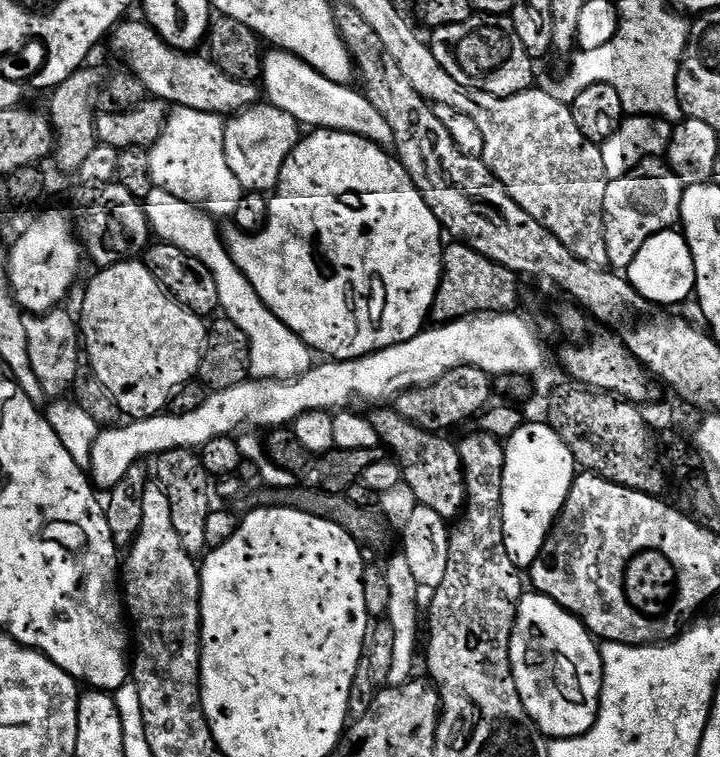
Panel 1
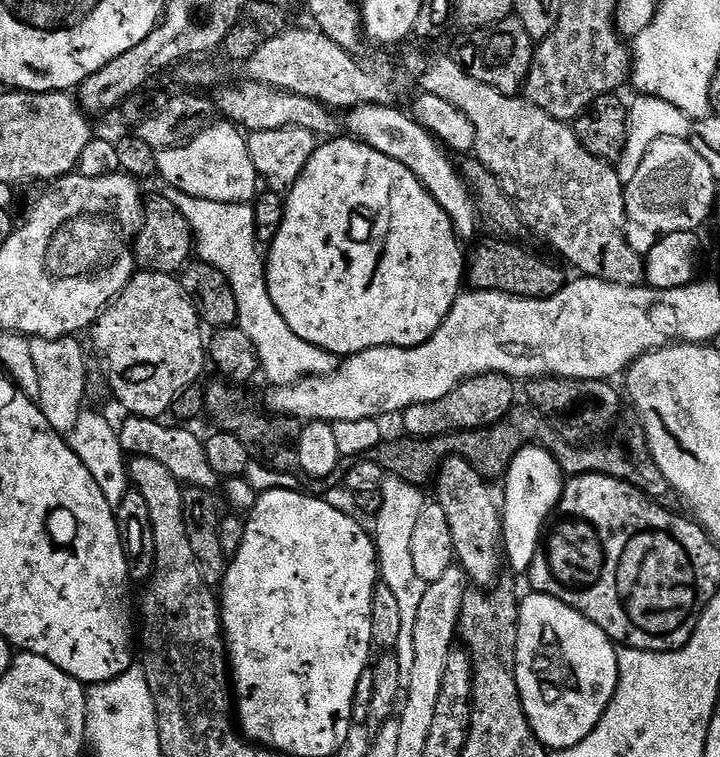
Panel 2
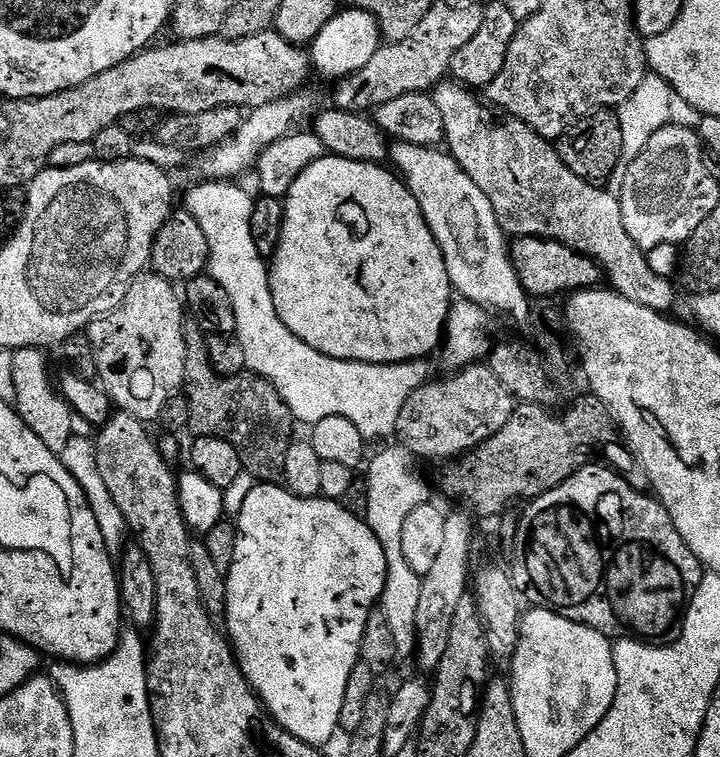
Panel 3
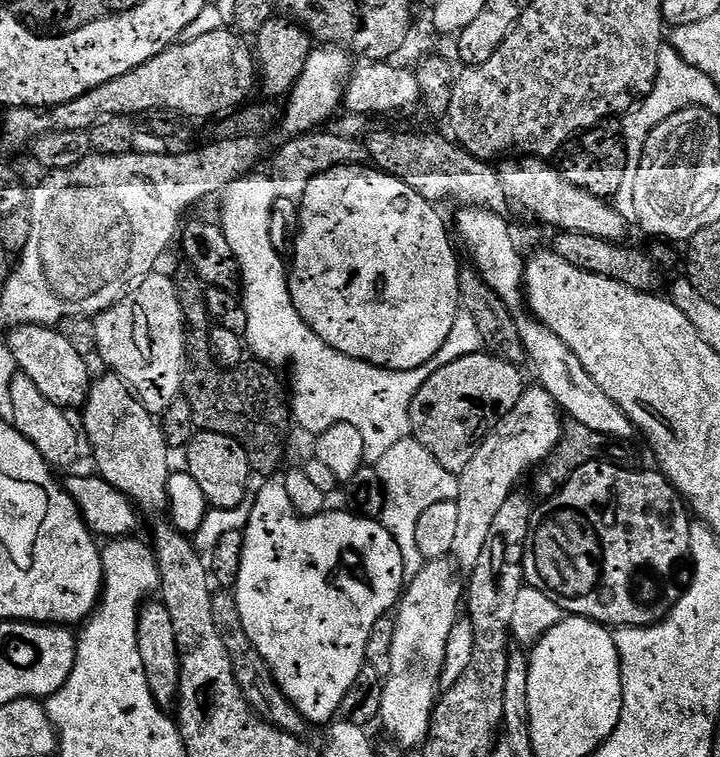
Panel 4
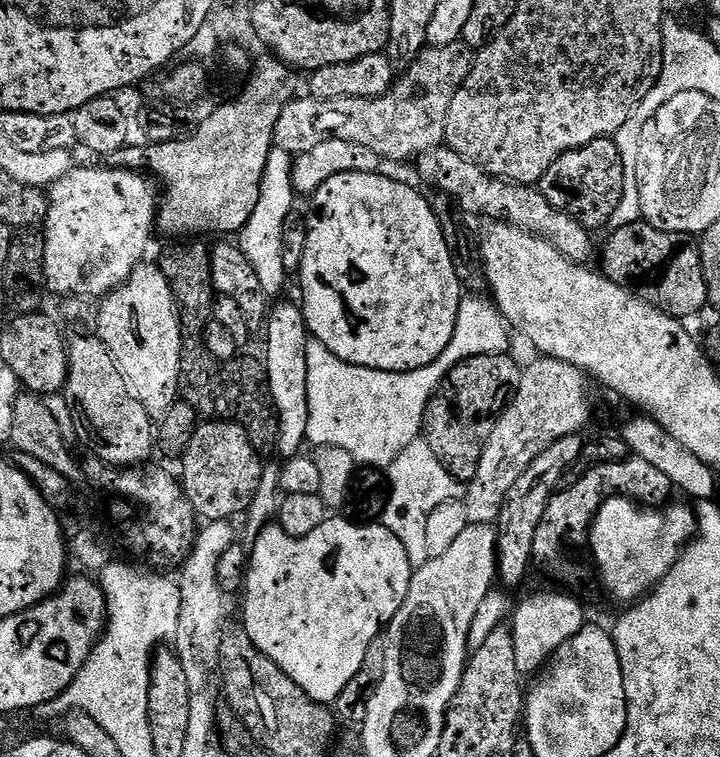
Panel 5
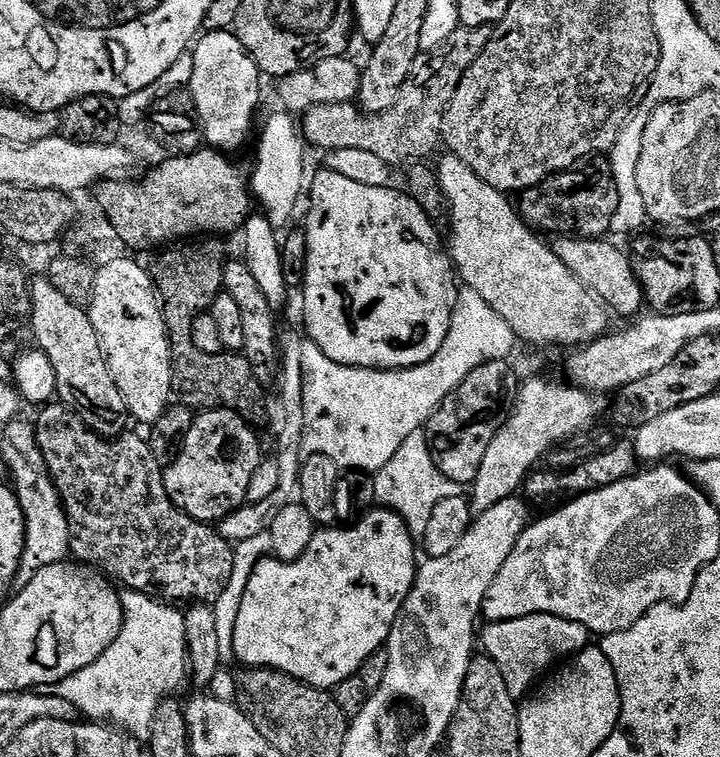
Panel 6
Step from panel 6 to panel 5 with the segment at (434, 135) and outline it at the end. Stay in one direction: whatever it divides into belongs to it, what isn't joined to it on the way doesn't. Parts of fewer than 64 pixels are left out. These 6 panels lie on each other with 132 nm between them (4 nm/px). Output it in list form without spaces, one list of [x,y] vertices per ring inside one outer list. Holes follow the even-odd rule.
[[[457,42],[450,45],[438,47],[425,47],[424,51],[420,53],[420,57],[414,63],[407,65],[404,77],[397,79],[393,83],[392,89],[386,94],[382,94],[378,98],[371,100],[370,98],[326,98],[319,100],[310,94],[297,95],[296,99],[290,101],[286,106],[286,110],[282,110],[282,115],[278,117],[278,126],[276,127],[276,142],[275,147],[286,150],[293,158],[306,154],[306,150],[314,150],[314,146],[318,146],[321,142],[330,142],[334,138],[340,139],[342,142],[358,142],[358,146],[367,146],[368,149],[374,150],[374,154],[378,154],[381,161],[388,162],[388,160],[408,160],[408,162],[415,161],[417,156],[426,154],[426,150],[434,150],[441,147],[445,143],[444,135],[446,134],[446,118],[450,114],[450,102],[454,102],[454,94],[458,94],[458,90],[466,82],[466,78],[472,69],[472,62],[474,59],[473,49],[469,48],[463,42]]]

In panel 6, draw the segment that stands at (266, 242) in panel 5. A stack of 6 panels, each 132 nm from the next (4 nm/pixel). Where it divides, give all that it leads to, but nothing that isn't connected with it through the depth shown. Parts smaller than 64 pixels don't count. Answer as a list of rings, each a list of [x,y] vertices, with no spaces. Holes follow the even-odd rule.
[[[280,110],[277,116],[269,118],[260,136],[260,149],[256,152],[256,170],[250,174],[250,187],[262,212],[277,230],[292,220],[296,212],[296,203],[300,200],[300,191],[305,191],[304,148],[306,141],[297,119]]]

